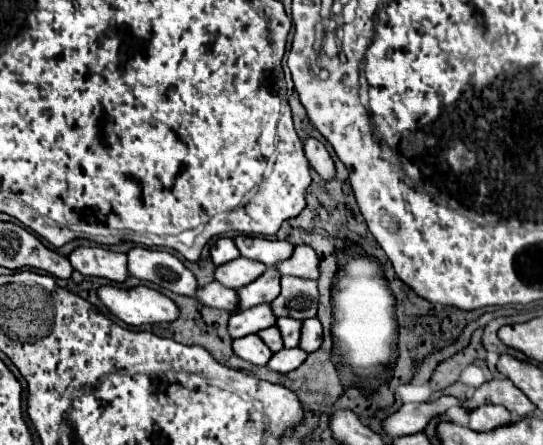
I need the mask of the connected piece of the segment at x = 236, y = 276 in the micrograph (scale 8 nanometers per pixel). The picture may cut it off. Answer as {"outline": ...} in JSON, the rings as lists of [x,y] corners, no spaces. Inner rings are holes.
{"outline":[[[236,258],[236,260],[230,260],[226,264],[216,266],[214,278],[222,286],[238,290],[240,286],[246,286],[252,280],[256,280],[260,274],[264,274],[264,270],[266,270],[266,266],[260,264],[260,262],[252,262],[252,260],[246,260],[246,258]]]}

